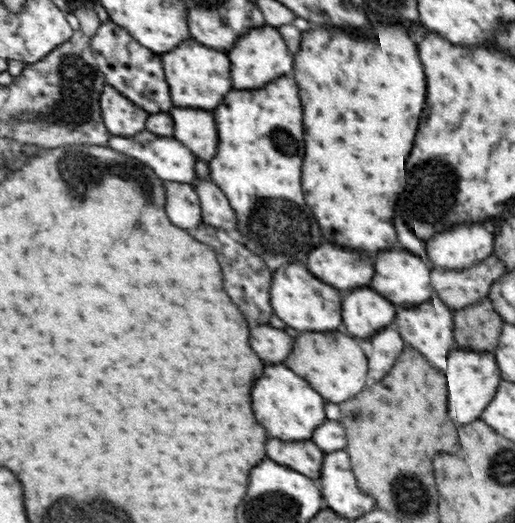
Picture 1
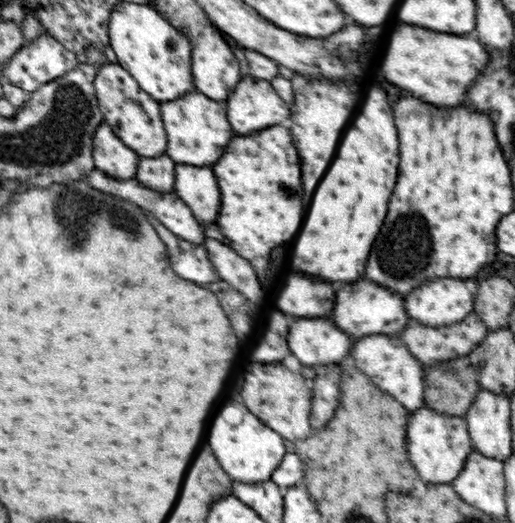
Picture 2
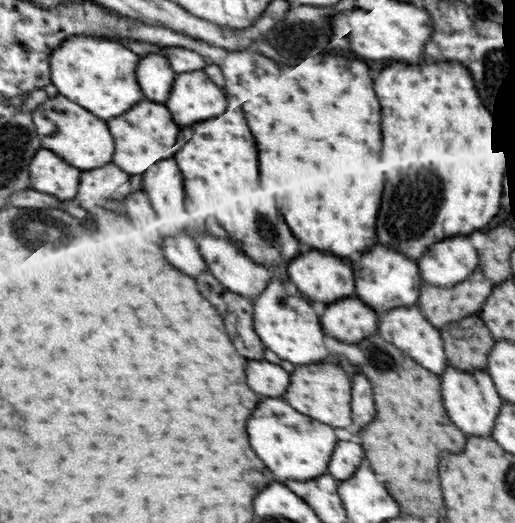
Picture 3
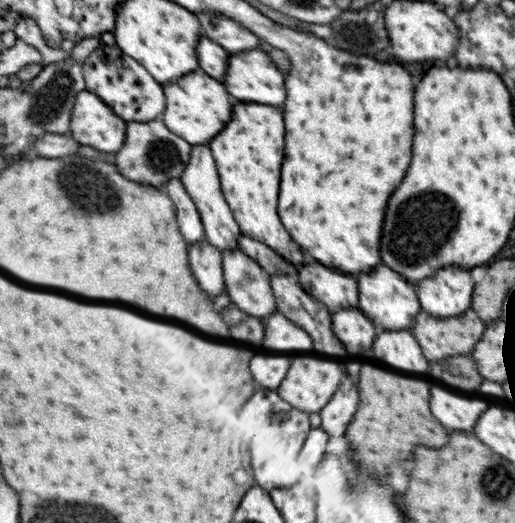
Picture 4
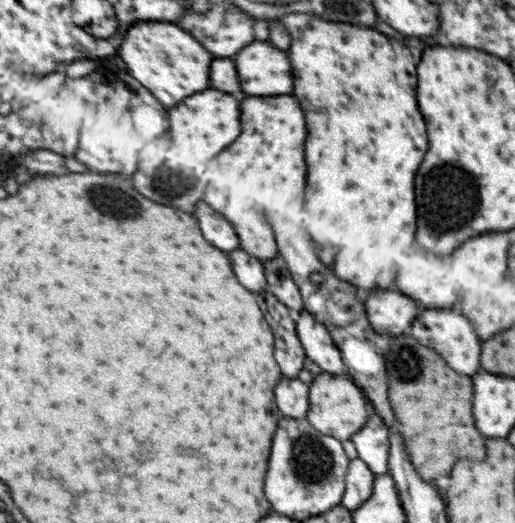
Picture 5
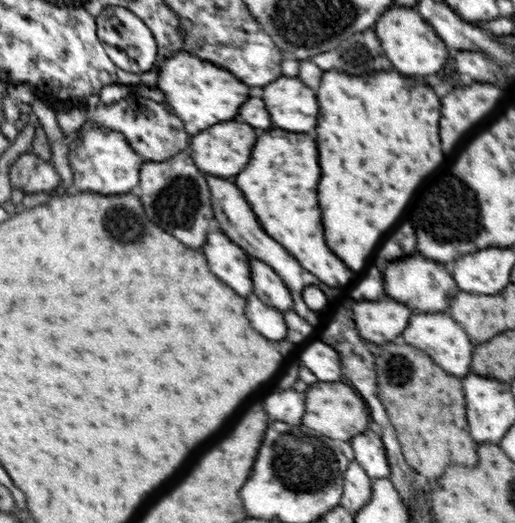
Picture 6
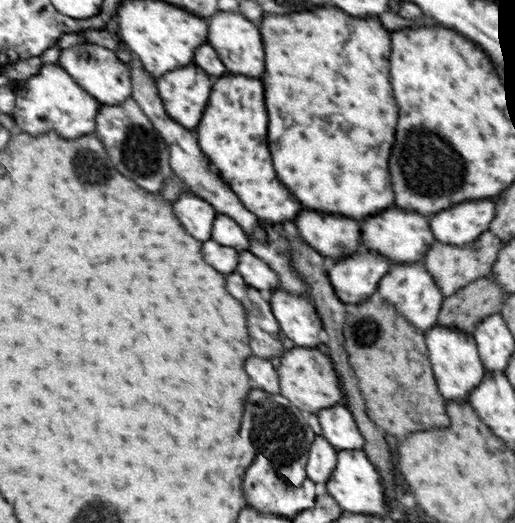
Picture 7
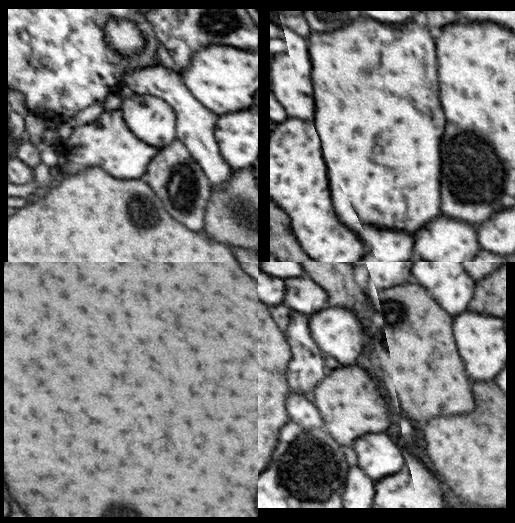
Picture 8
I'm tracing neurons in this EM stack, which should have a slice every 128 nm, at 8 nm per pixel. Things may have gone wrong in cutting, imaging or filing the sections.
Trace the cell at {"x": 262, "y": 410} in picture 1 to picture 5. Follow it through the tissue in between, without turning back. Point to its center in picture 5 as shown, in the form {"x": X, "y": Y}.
{"x": 311, "y": 485}

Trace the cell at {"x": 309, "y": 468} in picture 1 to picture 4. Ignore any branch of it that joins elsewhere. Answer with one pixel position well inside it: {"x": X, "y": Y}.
{"x": 295, "y": 504}

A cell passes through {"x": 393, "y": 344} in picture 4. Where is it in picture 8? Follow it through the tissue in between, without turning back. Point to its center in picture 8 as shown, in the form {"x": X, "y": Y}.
{"x": 439, "y": 269}

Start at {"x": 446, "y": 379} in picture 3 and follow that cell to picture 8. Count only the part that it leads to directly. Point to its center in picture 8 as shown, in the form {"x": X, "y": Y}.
{"x": 482, "y": 339}

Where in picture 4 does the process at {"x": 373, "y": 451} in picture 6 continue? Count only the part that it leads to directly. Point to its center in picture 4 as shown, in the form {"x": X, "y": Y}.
{"x": 335, "y": 416}

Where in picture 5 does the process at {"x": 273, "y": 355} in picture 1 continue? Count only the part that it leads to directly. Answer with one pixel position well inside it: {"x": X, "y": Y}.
{"x": 292, "y": 397}

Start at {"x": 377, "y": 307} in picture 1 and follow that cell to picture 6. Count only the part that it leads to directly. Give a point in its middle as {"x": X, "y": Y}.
{"x": 378, "y": 321}

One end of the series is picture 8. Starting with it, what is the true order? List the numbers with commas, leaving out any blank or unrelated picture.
8, 7, 6, 5, 4, 3, 2, 1

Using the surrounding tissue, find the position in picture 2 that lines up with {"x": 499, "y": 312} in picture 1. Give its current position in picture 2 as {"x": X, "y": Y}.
{"x": 472, "y": 379}

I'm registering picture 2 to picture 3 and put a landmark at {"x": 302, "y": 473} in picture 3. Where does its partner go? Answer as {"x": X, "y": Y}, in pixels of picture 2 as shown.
{"x": 257, "y": 488}

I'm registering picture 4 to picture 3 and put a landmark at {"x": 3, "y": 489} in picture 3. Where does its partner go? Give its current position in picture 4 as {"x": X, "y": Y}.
{"x": 7, "y": 441}

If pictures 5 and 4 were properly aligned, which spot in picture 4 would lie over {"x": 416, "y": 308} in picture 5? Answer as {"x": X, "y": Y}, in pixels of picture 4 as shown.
{"x": 381, "y": 320}

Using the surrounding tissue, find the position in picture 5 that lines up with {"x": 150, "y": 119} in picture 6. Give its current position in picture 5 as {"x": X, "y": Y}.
{"x": 126, "y": 95}

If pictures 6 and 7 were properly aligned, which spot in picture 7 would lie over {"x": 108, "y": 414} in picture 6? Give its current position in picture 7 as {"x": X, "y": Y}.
{"x": 79, "y": 373}

